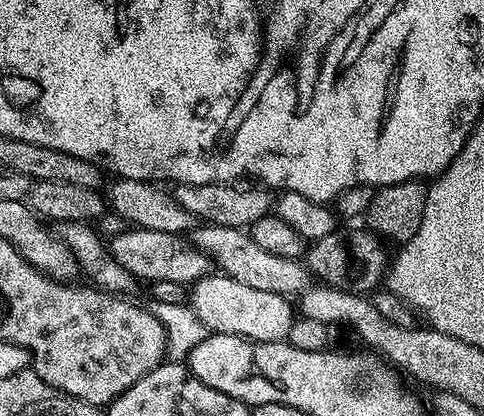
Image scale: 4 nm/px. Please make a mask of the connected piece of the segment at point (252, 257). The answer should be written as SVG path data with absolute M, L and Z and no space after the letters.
M197 225L191 231L190 241L203 254L211 258L215 269L229 278L247 284L250 288L258 288L258 292L274 292L285 296L298 296L310 286L308 267L303 261L295 258L283 258L266 252L249 237L239 226Z

